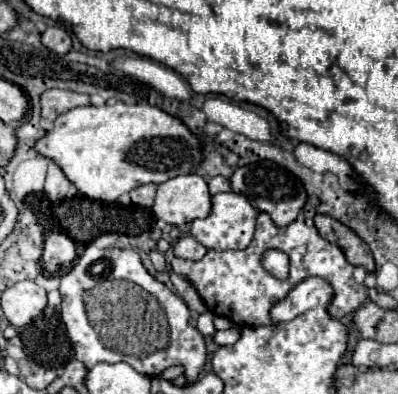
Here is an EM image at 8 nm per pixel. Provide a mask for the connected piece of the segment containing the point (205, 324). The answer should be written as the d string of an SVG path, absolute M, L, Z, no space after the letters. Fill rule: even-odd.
M206 311L206 313L202 313L198 319L196 319L196 327L198 327L198 331L202 333L202 335L206 335L206 337L212 337L214 333L216 333L216 329L214 329L214 323L212 323L212 313L210 311Z

